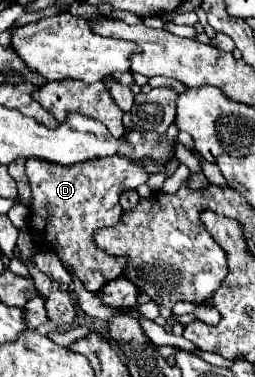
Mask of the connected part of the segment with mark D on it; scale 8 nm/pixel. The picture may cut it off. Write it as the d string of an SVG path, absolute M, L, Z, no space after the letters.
M28 157L26 175L30 179L34 203L28 227L38 247L54 251L92 293L120 277L126 259L100 251L92 235L96 229L114 227L120 221L120 193L146 183L150 173L146 173L142 165L130 165L126 157L100 157L98 161L84 161L82 165L50 165L48 161L38 161L38 157Z

